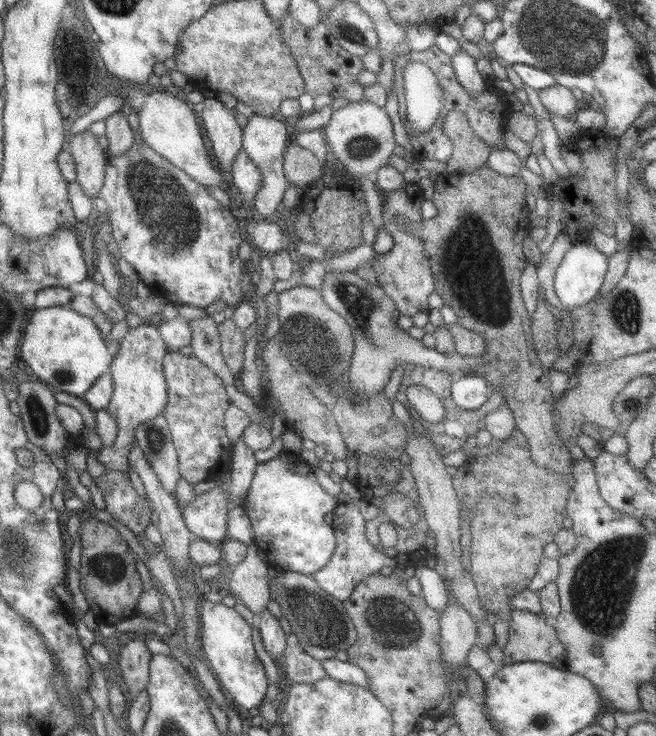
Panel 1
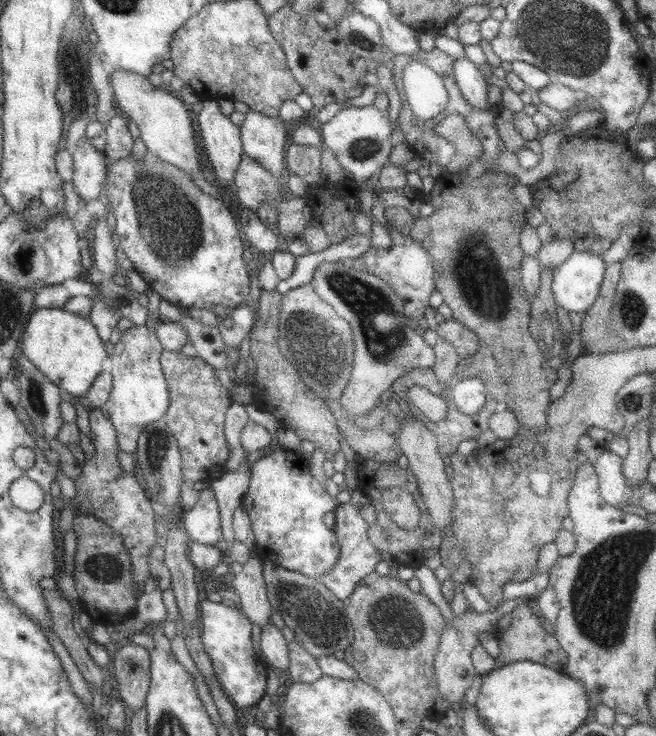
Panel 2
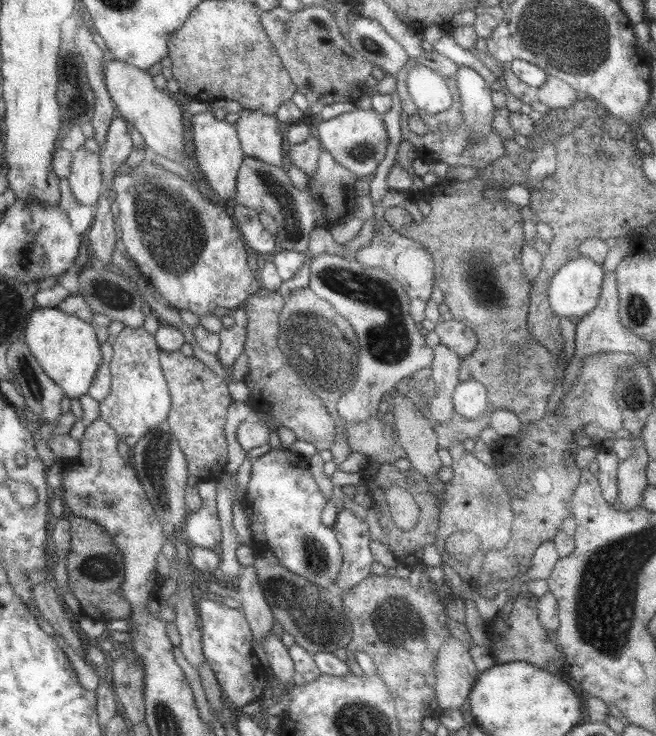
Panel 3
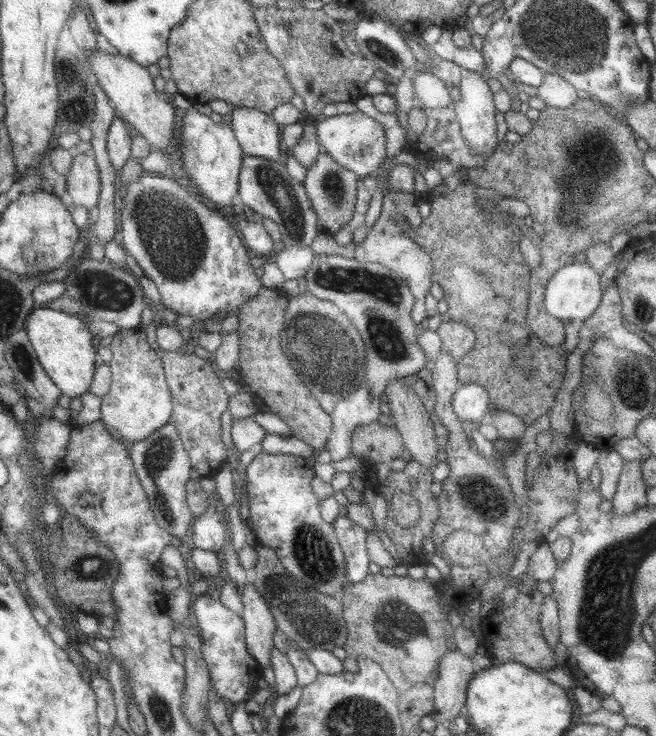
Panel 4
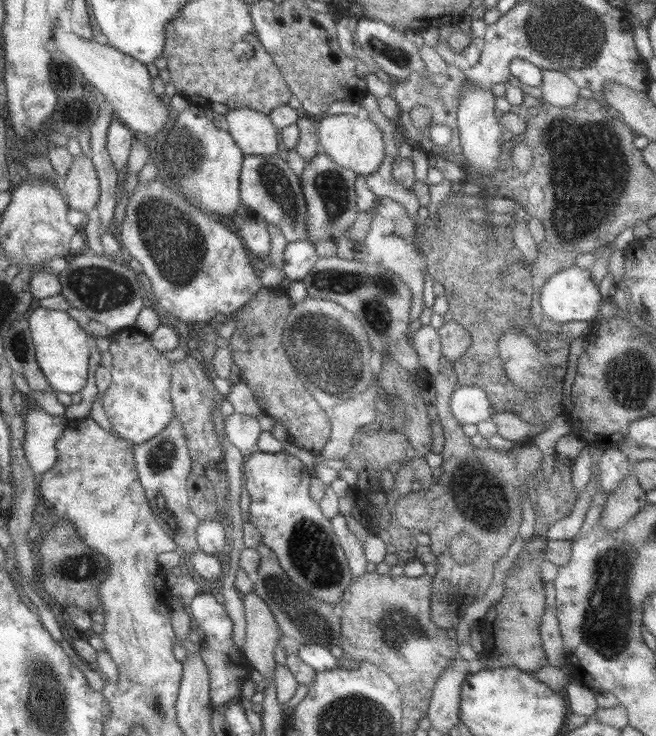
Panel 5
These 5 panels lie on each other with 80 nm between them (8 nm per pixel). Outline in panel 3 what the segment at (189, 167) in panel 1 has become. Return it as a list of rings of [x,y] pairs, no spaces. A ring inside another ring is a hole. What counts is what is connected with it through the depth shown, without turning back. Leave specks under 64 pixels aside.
[[[120,60],[105,61],[103,80],[107,92],[114,102],[119,116],[142,136],[147,148],[155,155],[181,164],[184,159],[183,125],[181,123],[181,106],[175,96],[165,90],[157,89],[147,71],[139,70]]]

